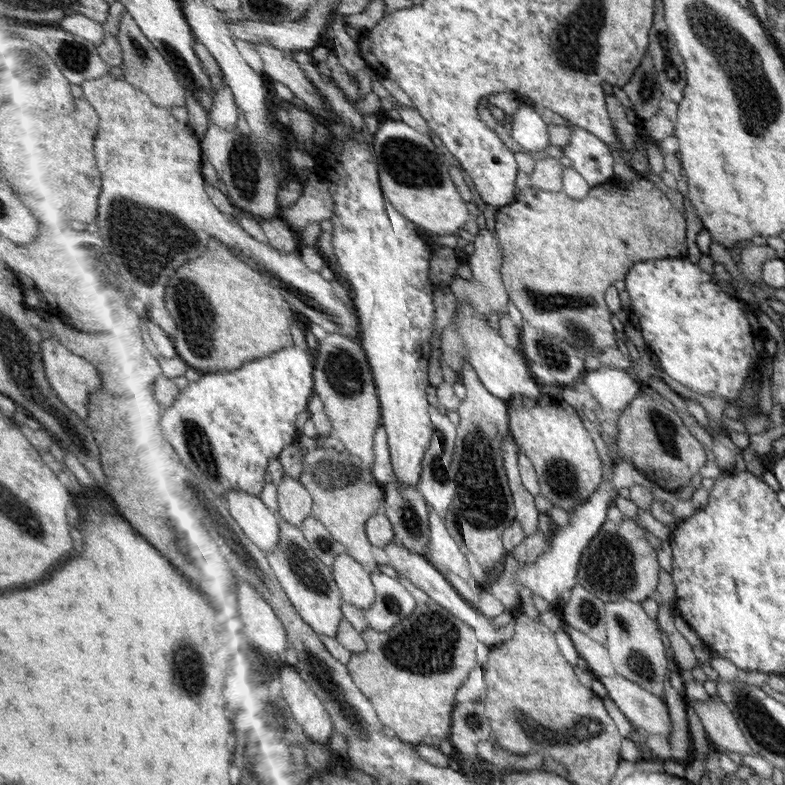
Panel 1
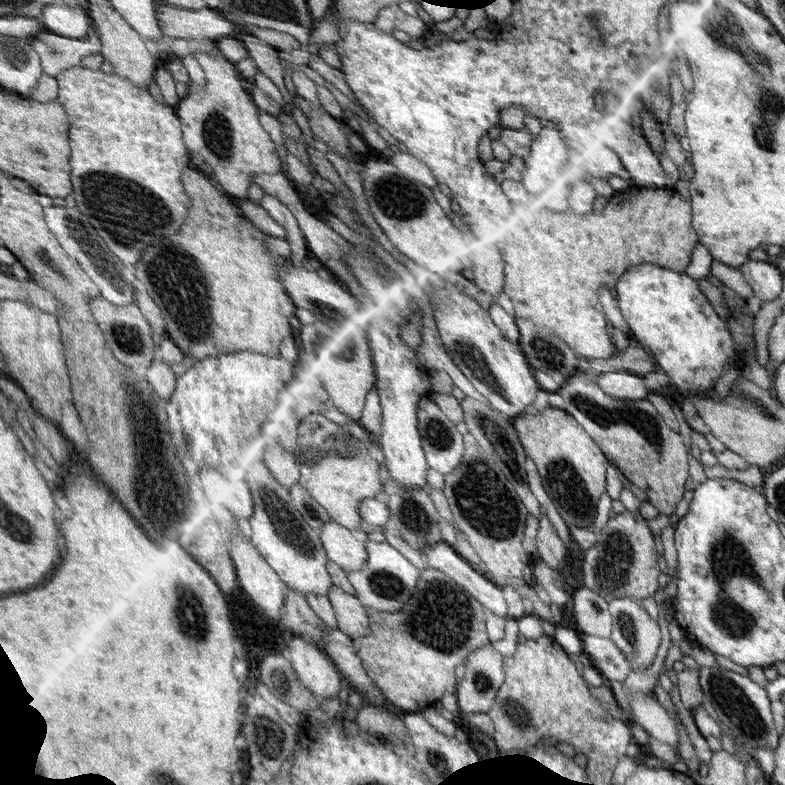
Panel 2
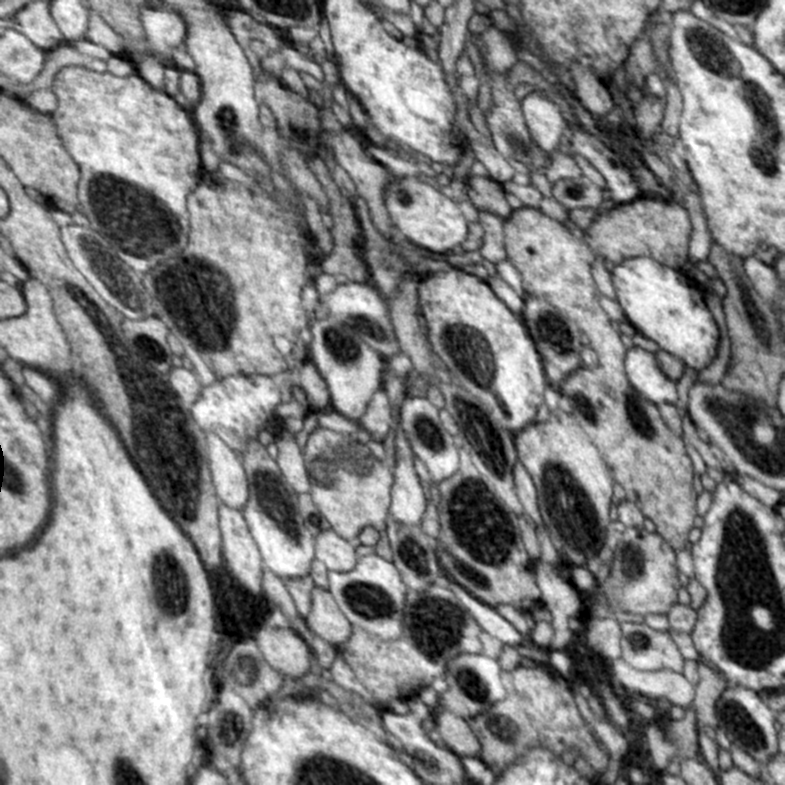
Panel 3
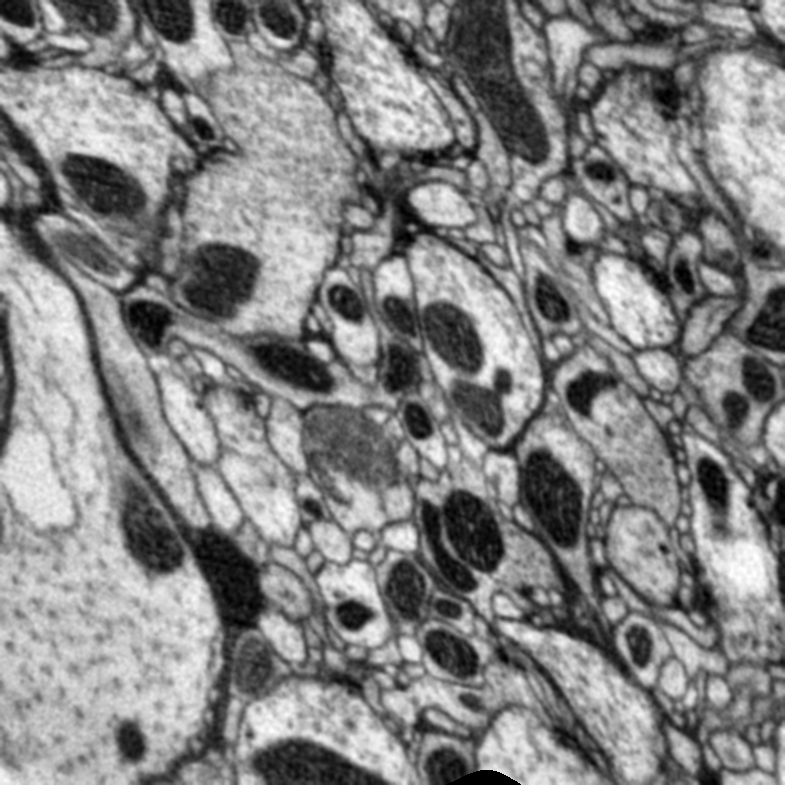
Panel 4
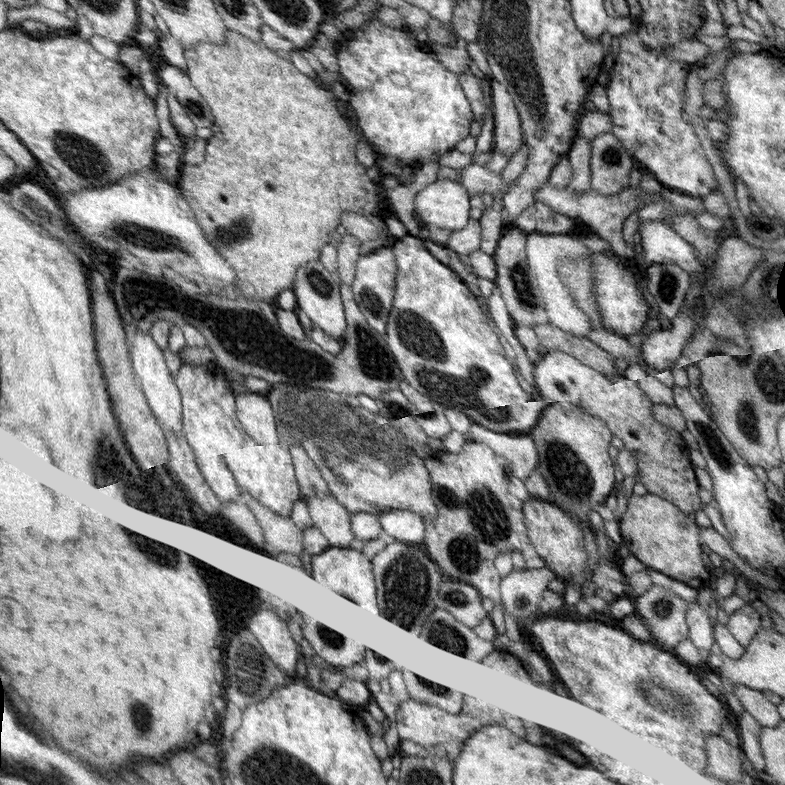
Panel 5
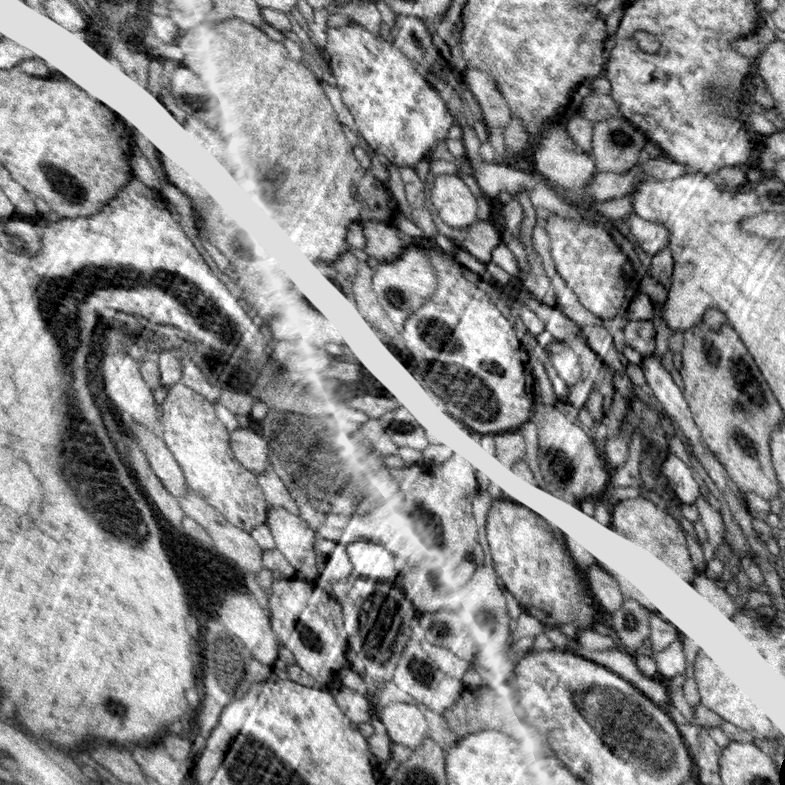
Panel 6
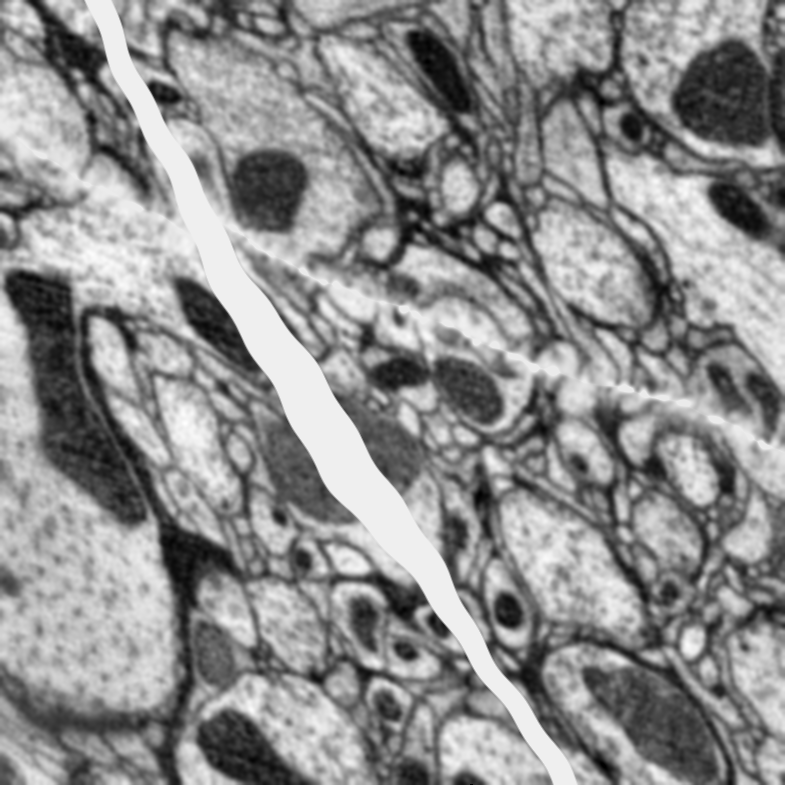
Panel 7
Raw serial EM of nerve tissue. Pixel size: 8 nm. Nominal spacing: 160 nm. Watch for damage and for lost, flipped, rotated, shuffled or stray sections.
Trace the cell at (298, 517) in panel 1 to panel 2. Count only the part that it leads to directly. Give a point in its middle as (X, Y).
(282, 463)

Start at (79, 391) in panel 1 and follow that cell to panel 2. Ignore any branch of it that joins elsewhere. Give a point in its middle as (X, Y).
(34, 346)

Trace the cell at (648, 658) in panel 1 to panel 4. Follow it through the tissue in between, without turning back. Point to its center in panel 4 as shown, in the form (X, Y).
(639, 645)

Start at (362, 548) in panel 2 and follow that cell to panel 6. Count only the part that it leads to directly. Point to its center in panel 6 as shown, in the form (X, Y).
(294, 537)

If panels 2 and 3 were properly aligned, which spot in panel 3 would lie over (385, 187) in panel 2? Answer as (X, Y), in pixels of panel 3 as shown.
(389, 180)

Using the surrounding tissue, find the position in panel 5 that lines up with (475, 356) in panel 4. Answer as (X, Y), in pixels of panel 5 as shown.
(452, 360)

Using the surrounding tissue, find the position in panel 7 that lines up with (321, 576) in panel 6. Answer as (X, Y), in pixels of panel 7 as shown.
(308, 573)

